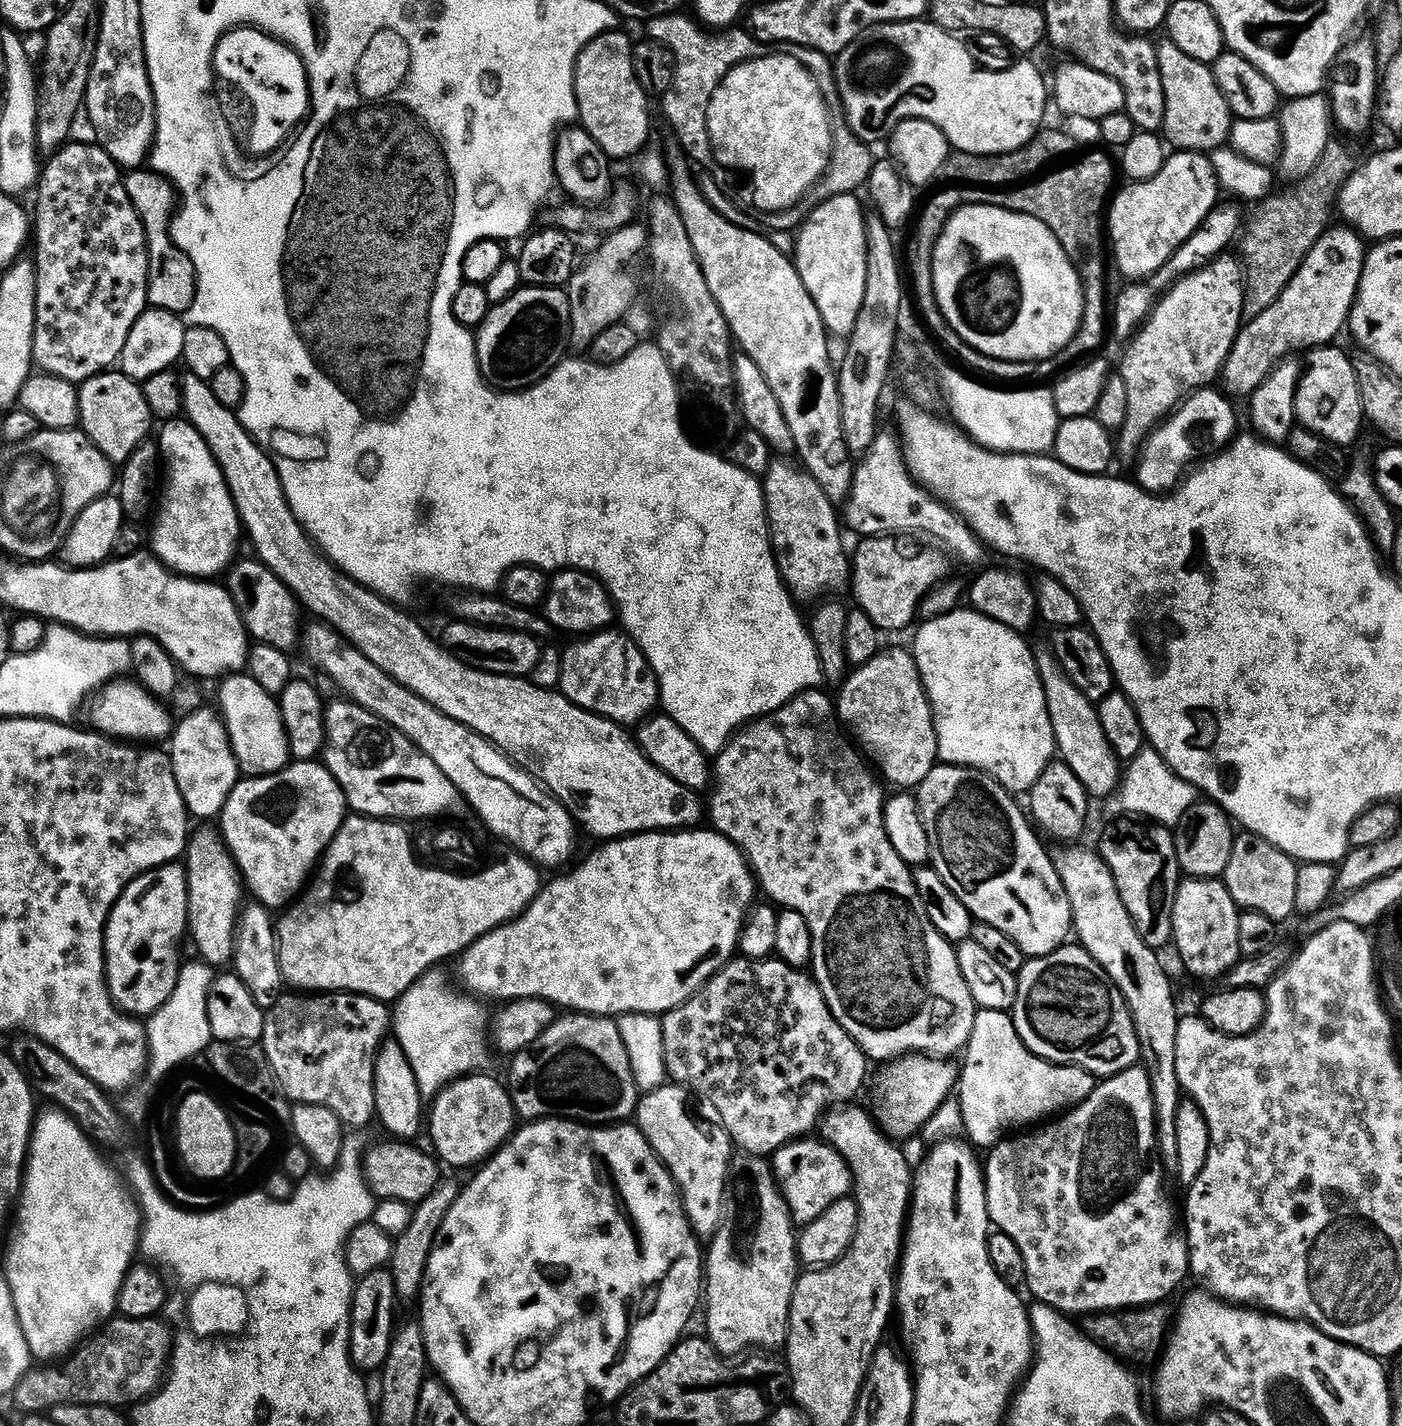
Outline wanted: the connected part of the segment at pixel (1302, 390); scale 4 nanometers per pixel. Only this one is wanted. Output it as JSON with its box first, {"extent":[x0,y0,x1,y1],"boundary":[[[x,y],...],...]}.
{"extent":[1296,346,1365,446],"boundary":[[[1337,346],[1314,348],[1307,353],[1308,364],[1303,365],[1296,399],[1296,419],[1299,427],[1318,434],[1332,444],[1349,446],[1360,436],[1360,427],[1365,427],[1362,394],[1358,390],[1356,365],[1353,357],[1347,356]]]}

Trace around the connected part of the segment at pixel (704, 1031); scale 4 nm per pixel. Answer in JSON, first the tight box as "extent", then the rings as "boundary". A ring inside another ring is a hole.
{"extent":[663,958,870,1157],"boundary":[[[733,958],[704,985],[700,991],[673,1012],[663,1013],[664,1053],[669,1077],[675,1083],[685,1085],[699,1094],[705,1101],[709,1100],[711,1111],[719,1116],[720,1123],[728,1132],[728,1137],[741,1153],[767,1157],[776,1152],[783,1144],[791,1144],[794,1140],[807,1137],[817,1131],[818,1125],[824,1119],[825,1112],[847,1105],[860,1092],[864,1079],[868,1076],[870,1061],[863,1050],[856,1045],[856,1040],[846,1030],[842,1030],[840,1023],[834,1018],[830,1006],[826,1006],[826,998],[818,987],[815,979],[807,971],[790,966],[779,958],[766,960],[750,960],[747,958]]]}

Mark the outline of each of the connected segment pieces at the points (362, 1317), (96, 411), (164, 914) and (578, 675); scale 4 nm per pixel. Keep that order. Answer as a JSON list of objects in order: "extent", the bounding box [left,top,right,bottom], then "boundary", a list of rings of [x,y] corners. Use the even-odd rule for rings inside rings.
[{"extent":[350,1268,398,1373],"boundary":[[[388,1268],[374,1270],[374,1274],[359,1277],[352,1294],[352,1325],[350,1326],[350,1354],[352,1363],[361,1373],[379,1373],[390,1354],[392,1338],[396,1335],[398,1299],[395,1280]]]},{"extent":[78,370,154,466],"boundary":[[[109,370],[85,380],[78,388],[80,394],[79,427],[88,435],[93,446],[113,466],[123,466],[149,439],[154,417],[150,403],[139,383],[120,370]]]},{"extent":[104,863,188,1018],"boundary":[[[183,863],[165,864],[139,876],[125,888],[104,928],[104,966],[112,1001],[121,1012],[133,1018],[149,1018],[174,994],[179,980],[182,958],[180,939],[188,932],[188,874]]]},{"extent":[558,630,660,726],"boundary":[[[605,630],[585,635],[577,640],[580,640],[577,644],[563,649],[560,658],[562,678],[558,691],[561,696],[565,696],[572,704],[578,705],[582,710],[601,716],[604,720],[613,720],[615,724],[621,726],[632,726],[628,724],[639,726],[657,711],[660,704],[660,683],[656,680],[650,662],[644,657],[644,651],[633,642],[627,632]]]}]

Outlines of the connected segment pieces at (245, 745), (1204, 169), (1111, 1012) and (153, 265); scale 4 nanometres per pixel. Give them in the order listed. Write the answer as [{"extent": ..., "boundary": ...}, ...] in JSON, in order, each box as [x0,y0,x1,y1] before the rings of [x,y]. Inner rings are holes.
[{"extent":[219,674,290,777],"boundary":[[[232,674],[220,688],[219,711],[228,728],[228,741],[236,755],[236,761],[245,777],[269,776],[281,772],[290,763],[288,735],[280,713],[277,697],[266,694],[258,682],[247,674]]]},{"extent":[1106,150,1218,282],"boundary":[[[1176,150],[1165,159],[1162,170],[1158,170],[1154,178],[1132,182],[1127,186],[1129,188],[1122,189],[1120,193],[1117,191],[1111,197],[1106,212],[1106,232],[1110,237],[1110,256],[1116,259],[1117,270],[1125,276],[1125,281],[1135,282],[1147,280],[1162,270],[1171,256],[1200,229],[1204,219],[1217,207],[1218,181],[1216,171],[1212,169],[1212,161],[1205,153]]]},{"extent":[1010,946,1141,1078],"boundary":[[[1065,946],[1048,956],[1029,959],[1018,974],[1016,1001],[1010,1015],[1024,1045],[1051,1064],[1069,1064],[1086,1070],[1094,1077],[1107,1078],[1141,1063],[1140,1039],[1127,1002],[1102,966],[1098,966],[1098,962],[1094,962],[1094,958],[1090,958],[1082,947]]]},{"extent":[124,170,196,314],"boundary":[[[132,170],[124,176],[126,194],[138,210],[148,239],[148,303],[158,311],[183,314],[196,297],[194,262],[172,240],[172,217],[178,208],[178,193],[172,183],[151,170]]]}]

